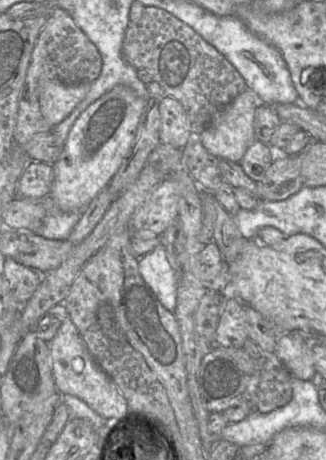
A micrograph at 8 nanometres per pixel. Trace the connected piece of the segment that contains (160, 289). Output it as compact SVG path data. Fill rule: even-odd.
M158 245L151 252L138 258L138 270L160 303L170 312L176 305L176 274L170 266L165 248Z

